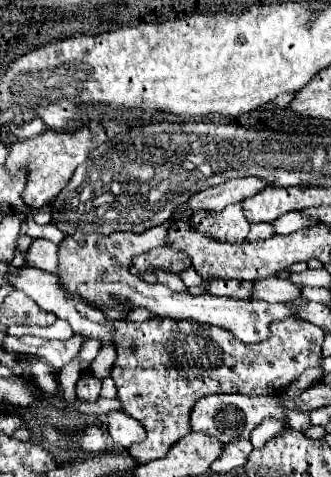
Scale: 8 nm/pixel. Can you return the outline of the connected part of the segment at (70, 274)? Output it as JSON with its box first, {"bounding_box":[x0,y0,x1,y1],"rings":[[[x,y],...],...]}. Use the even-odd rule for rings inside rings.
{"bounding_box":[57,219,307,343],"rings":[[[169,219],[163,225],[151,227],[143,233],[133,231],[115,231],[109,235],[101,233],[75,233],[67,235],[59,243],[57,251],[57,277],[67,295],[77,295],[83,303],[91,307],[143,307],[153,317],[159,319],[175,319],[175,321],[195,321],[201,325],[217,325],[235,335],[241,343],[261,343],[271,335],[271,323],[283,321],[289,317],[297,319],[299,307],[307,303],[307,299],[293,299],[289,303],[267,303],[259,299],[235,299],[235,297],[215,297],[215,295],[191,295],[189,291],[175,293],[167,286],[159,283],[147,283],[136,275],[131,275],[129,268],[133,265],[133,257],[159,247],[167,241],[167,227],[173,223]]]}

